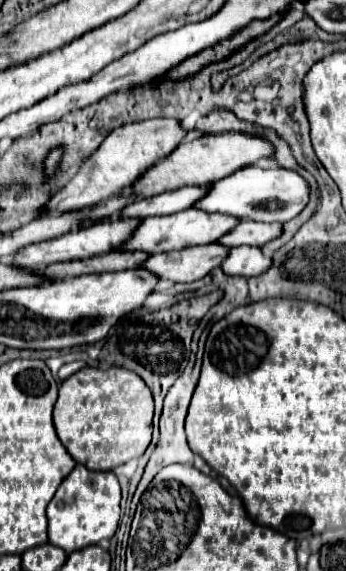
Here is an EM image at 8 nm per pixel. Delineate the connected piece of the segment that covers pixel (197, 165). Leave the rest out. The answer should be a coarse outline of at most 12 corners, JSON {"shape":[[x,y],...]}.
{"shape":[[244,131],[184,141],[150,167],[134,195],[206,185],[272,159]]}

